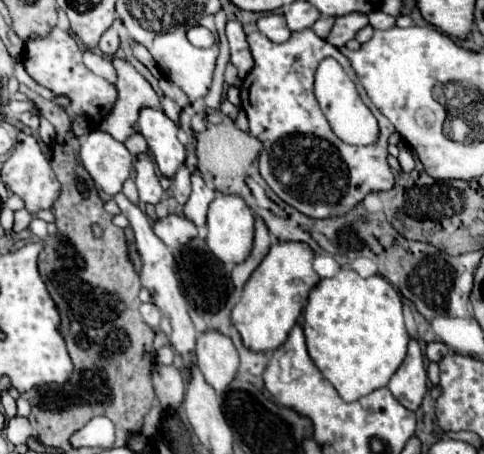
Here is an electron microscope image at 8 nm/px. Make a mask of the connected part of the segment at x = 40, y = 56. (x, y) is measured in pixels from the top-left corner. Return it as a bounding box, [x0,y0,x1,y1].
[24,27,116,123]

